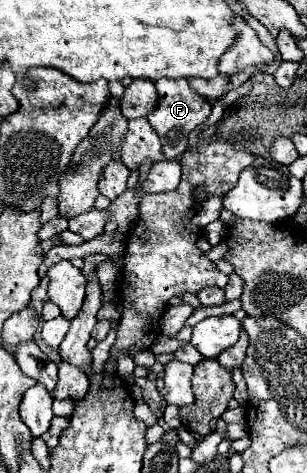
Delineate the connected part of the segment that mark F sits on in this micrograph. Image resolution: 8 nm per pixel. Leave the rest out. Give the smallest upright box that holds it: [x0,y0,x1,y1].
[147,78,211,160]

